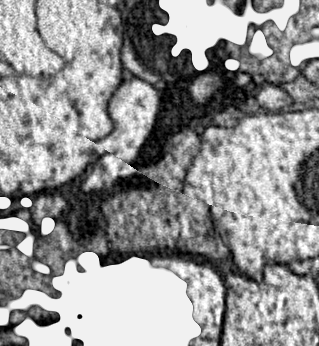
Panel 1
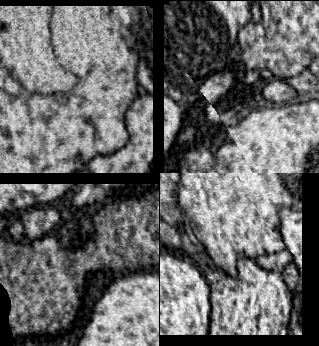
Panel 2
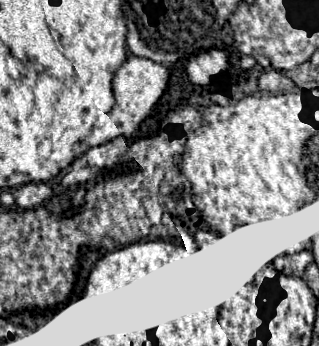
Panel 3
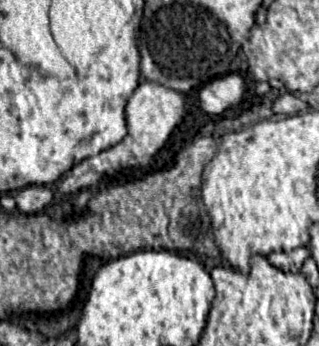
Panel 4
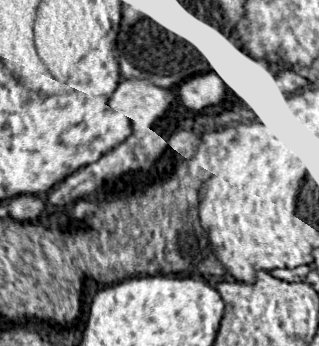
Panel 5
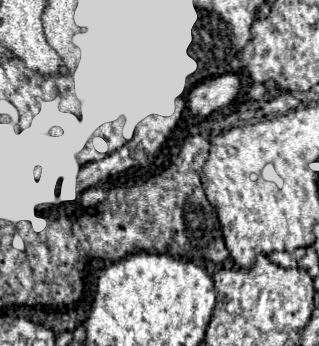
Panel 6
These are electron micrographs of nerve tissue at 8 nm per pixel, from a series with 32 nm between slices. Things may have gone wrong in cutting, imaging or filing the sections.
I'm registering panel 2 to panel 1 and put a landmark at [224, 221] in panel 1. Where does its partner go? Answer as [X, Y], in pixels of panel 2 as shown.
[192, 212]

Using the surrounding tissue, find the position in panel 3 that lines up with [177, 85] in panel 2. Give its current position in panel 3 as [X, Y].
[155, 48]

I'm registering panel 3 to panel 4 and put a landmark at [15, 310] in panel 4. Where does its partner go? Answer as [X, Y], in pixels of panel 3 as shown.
[11, 304]

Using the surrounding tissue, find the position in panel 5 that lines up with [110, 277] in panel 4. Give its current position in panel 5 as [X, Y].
[105, 304]

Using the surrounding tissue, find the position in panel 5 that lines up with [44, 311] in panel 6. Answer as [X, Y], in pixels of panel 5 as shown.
[50, 324]

